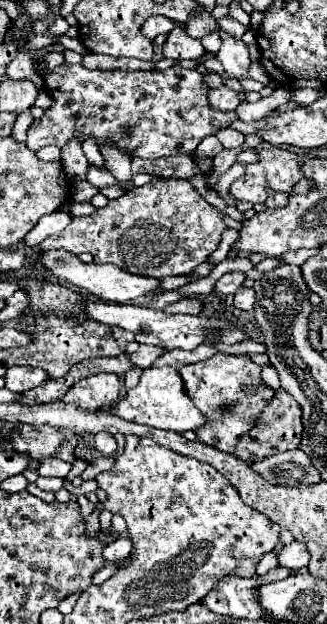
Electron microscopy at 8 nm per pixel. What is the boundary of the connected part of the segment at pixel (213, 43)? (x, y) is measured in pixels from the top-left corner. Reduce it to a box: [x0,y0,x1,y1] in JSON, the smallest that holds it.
[202,30,220,56]

